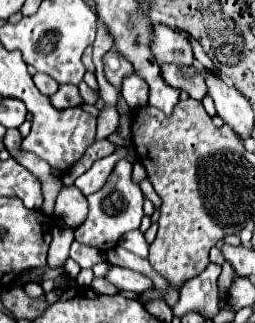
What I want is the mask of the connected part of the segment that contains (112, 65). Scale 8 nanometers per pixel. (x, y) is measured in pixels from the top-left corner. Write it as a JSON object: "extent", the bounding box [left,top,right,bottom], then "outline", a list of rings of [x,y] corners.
{"extent":[104,49,134,87],"outline":[[[110,49],[110,51],[104,55],[104,73],[106,73],[106,79],[108,79],[112,85],[120,87],[120,85],[122,85],[122,79],[124,79],[126,75],[130,75],[130,71],[134,73],[132,63],[130,63],[126,57],[122,57],[116,49]]]}

